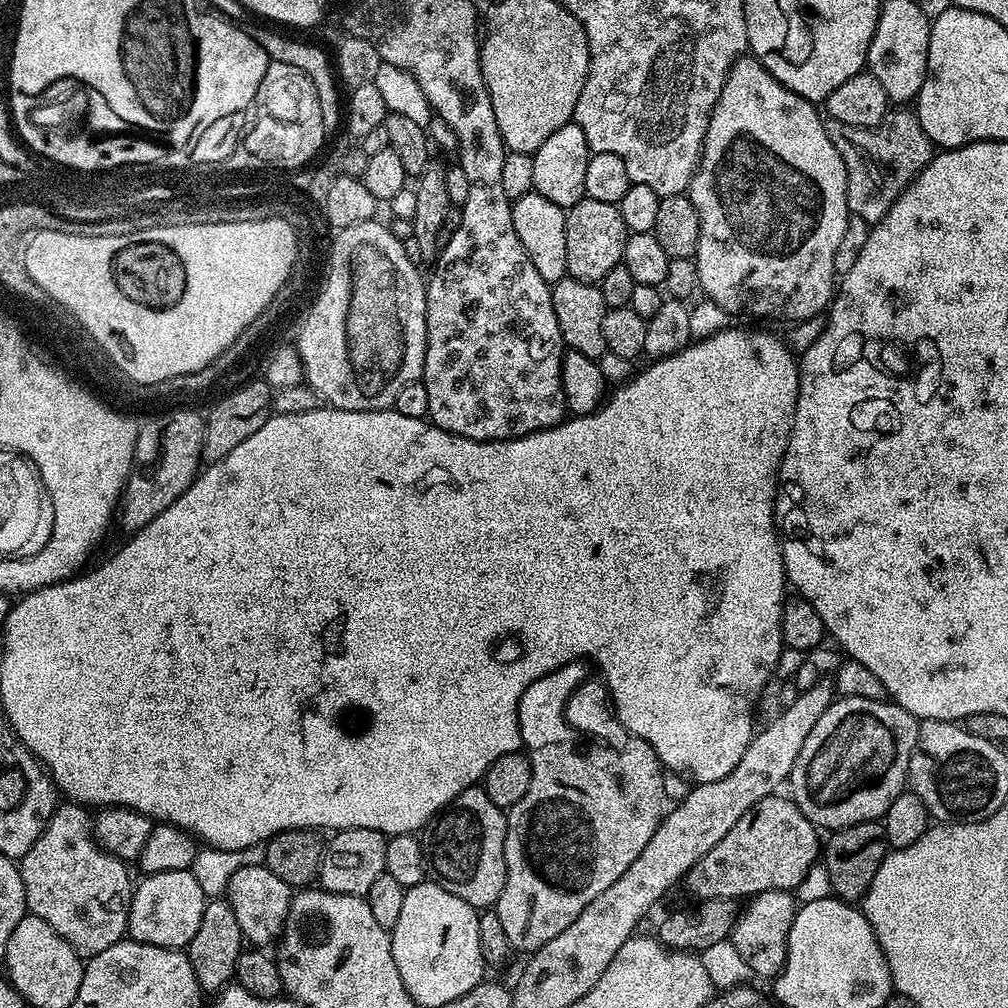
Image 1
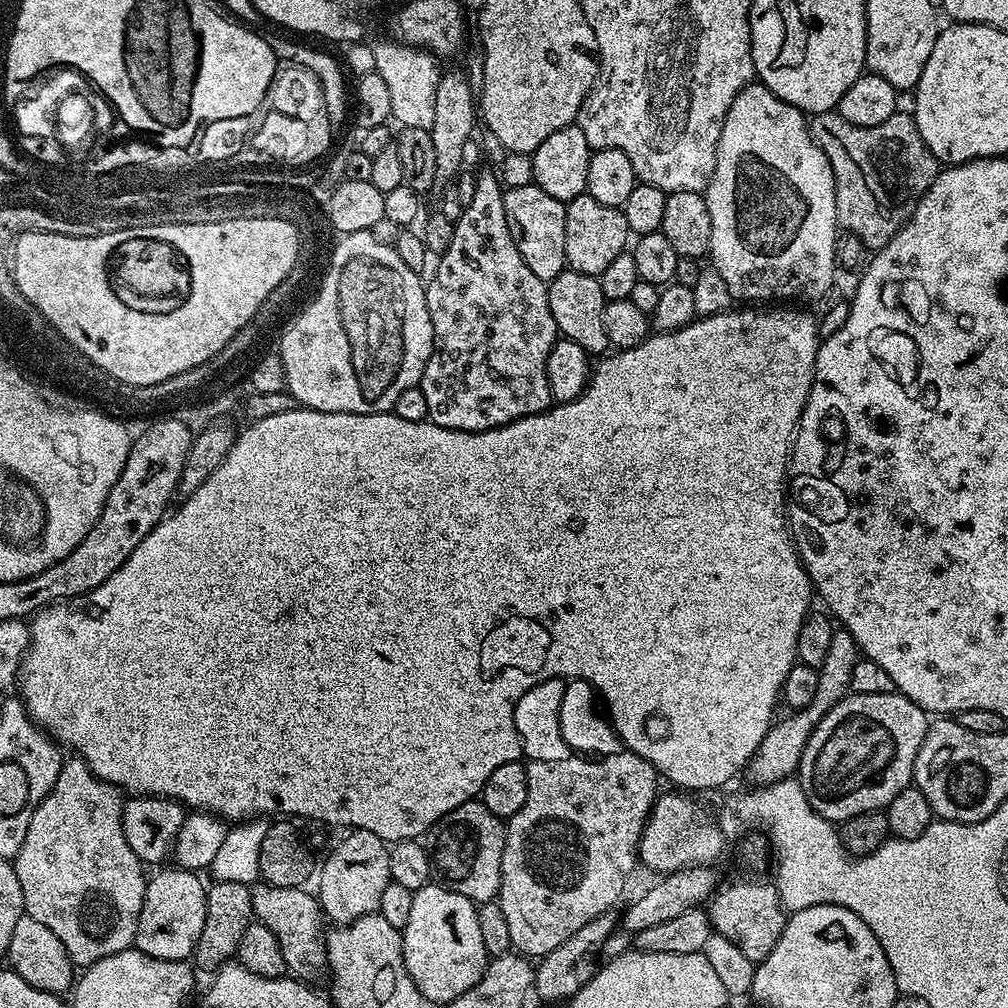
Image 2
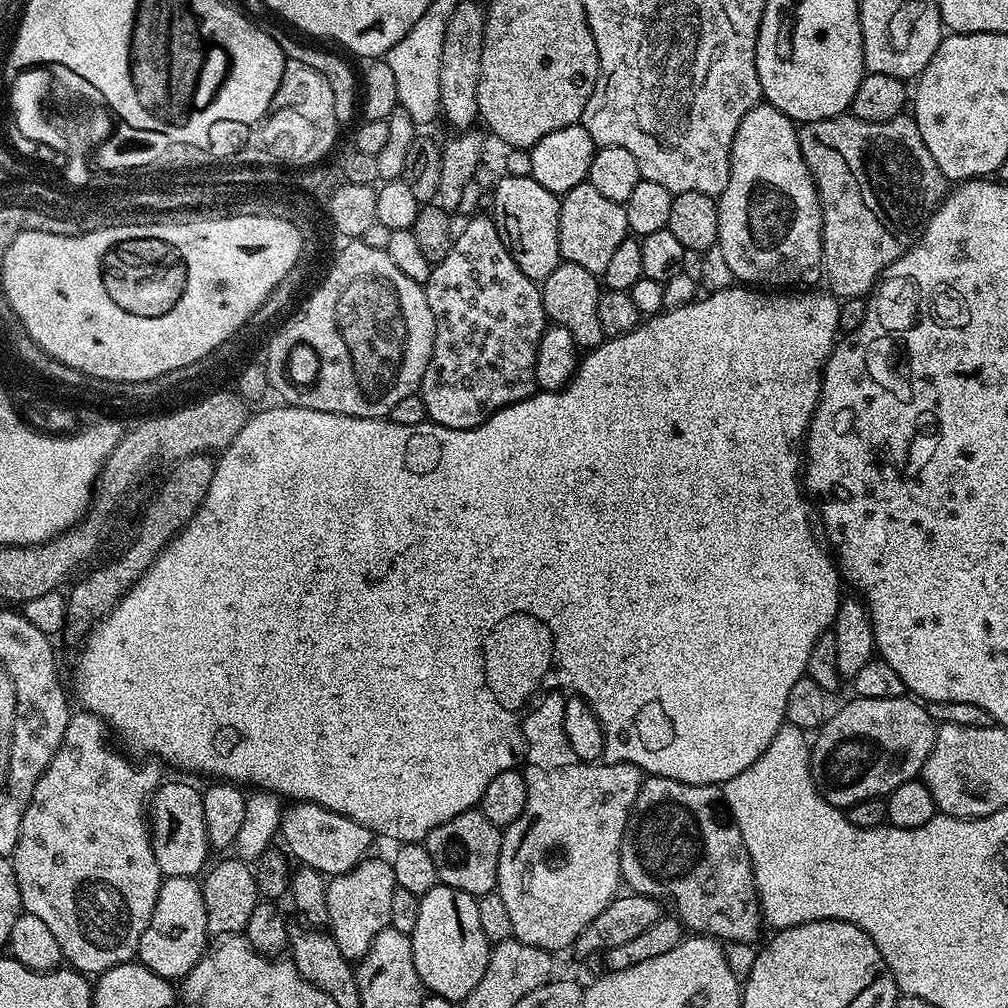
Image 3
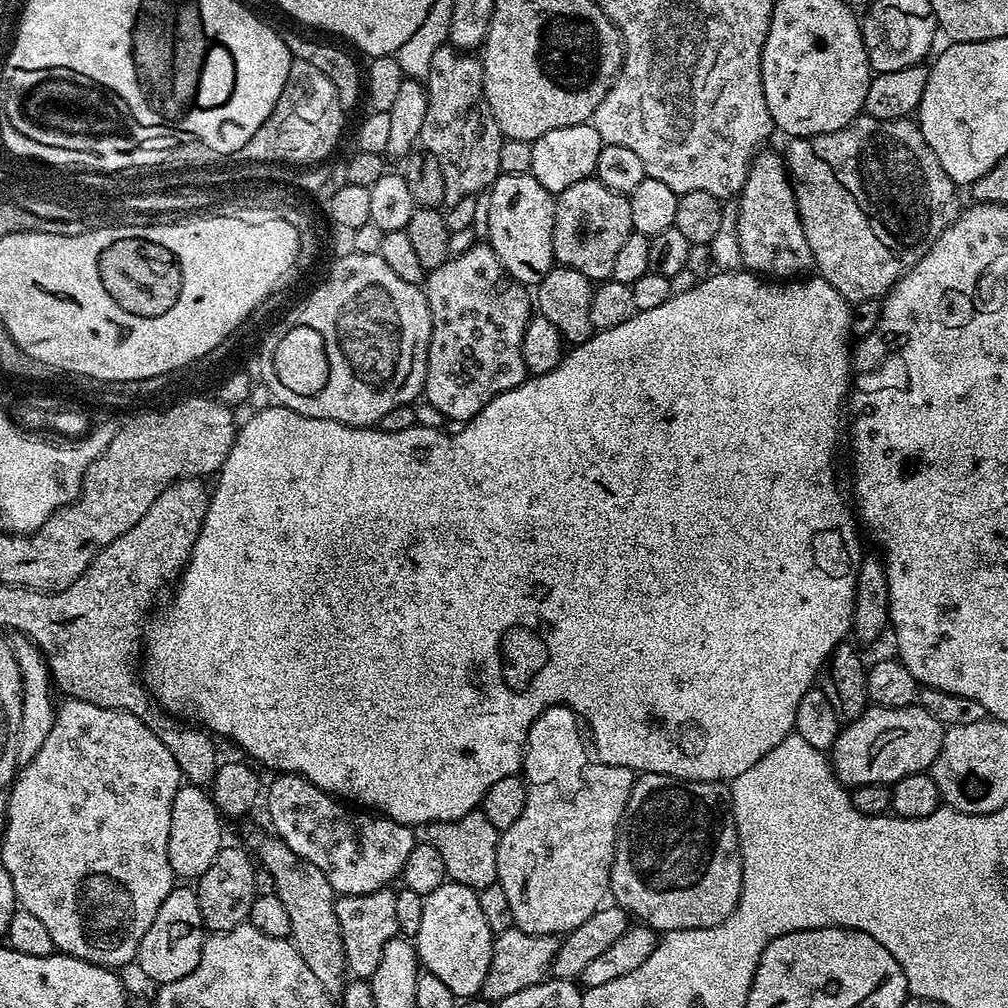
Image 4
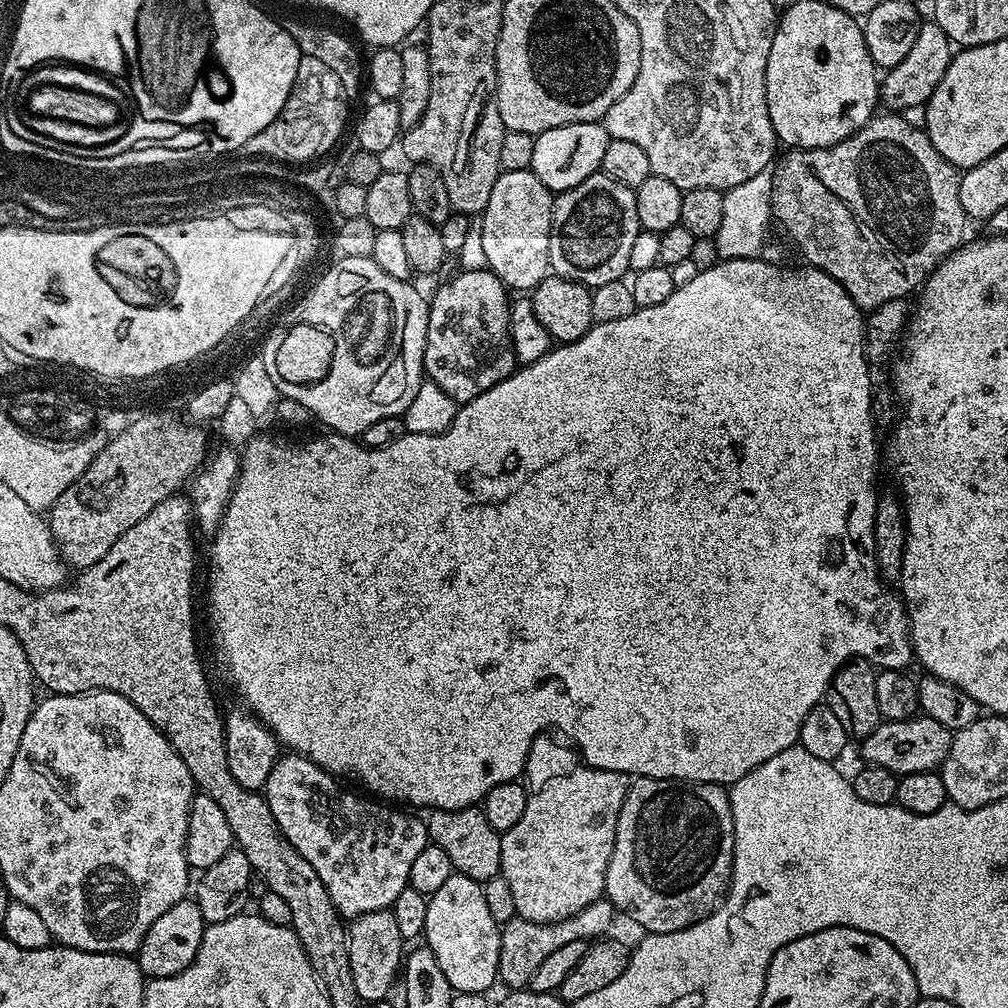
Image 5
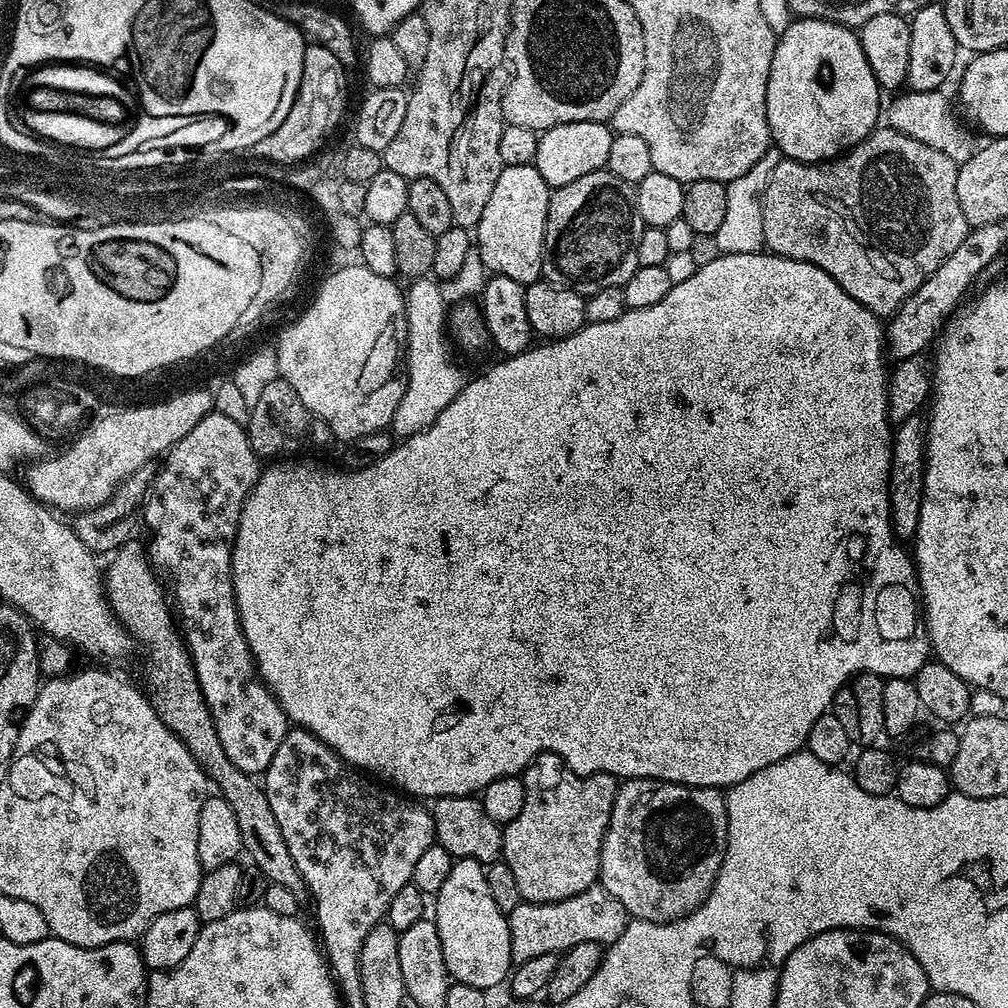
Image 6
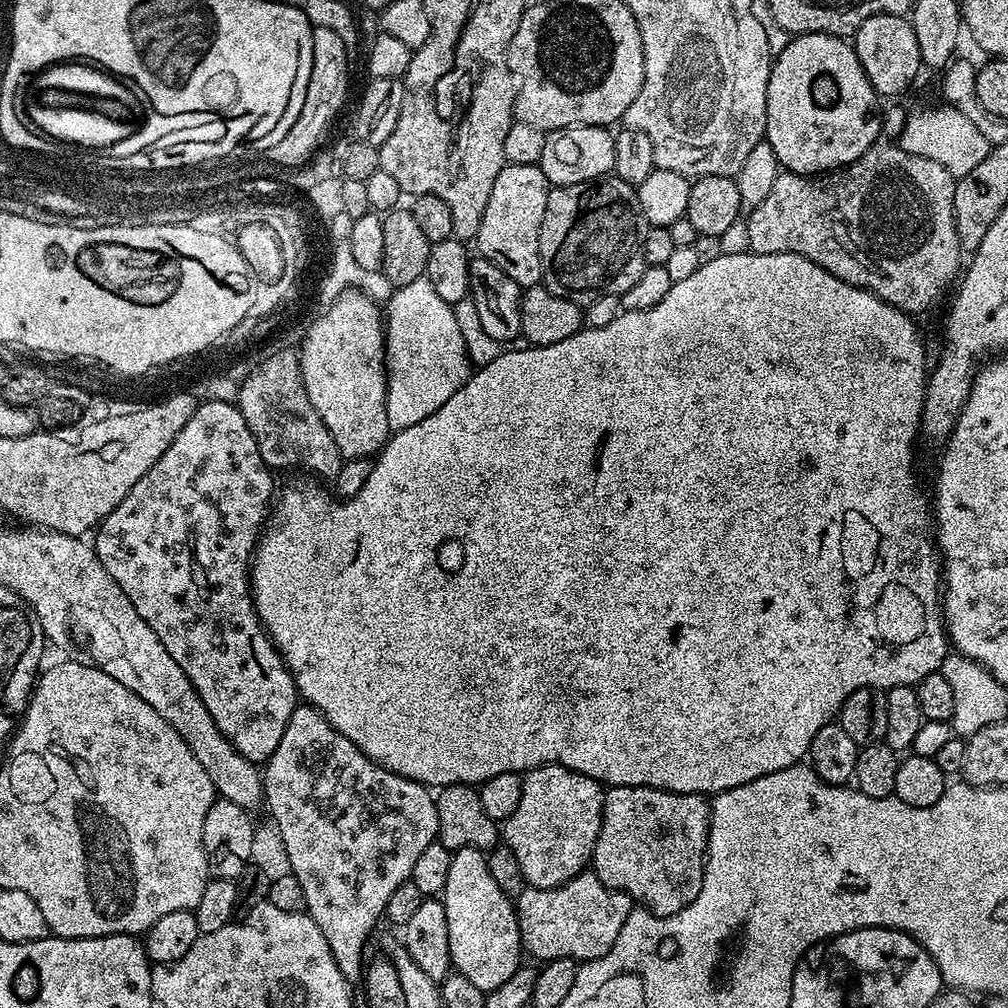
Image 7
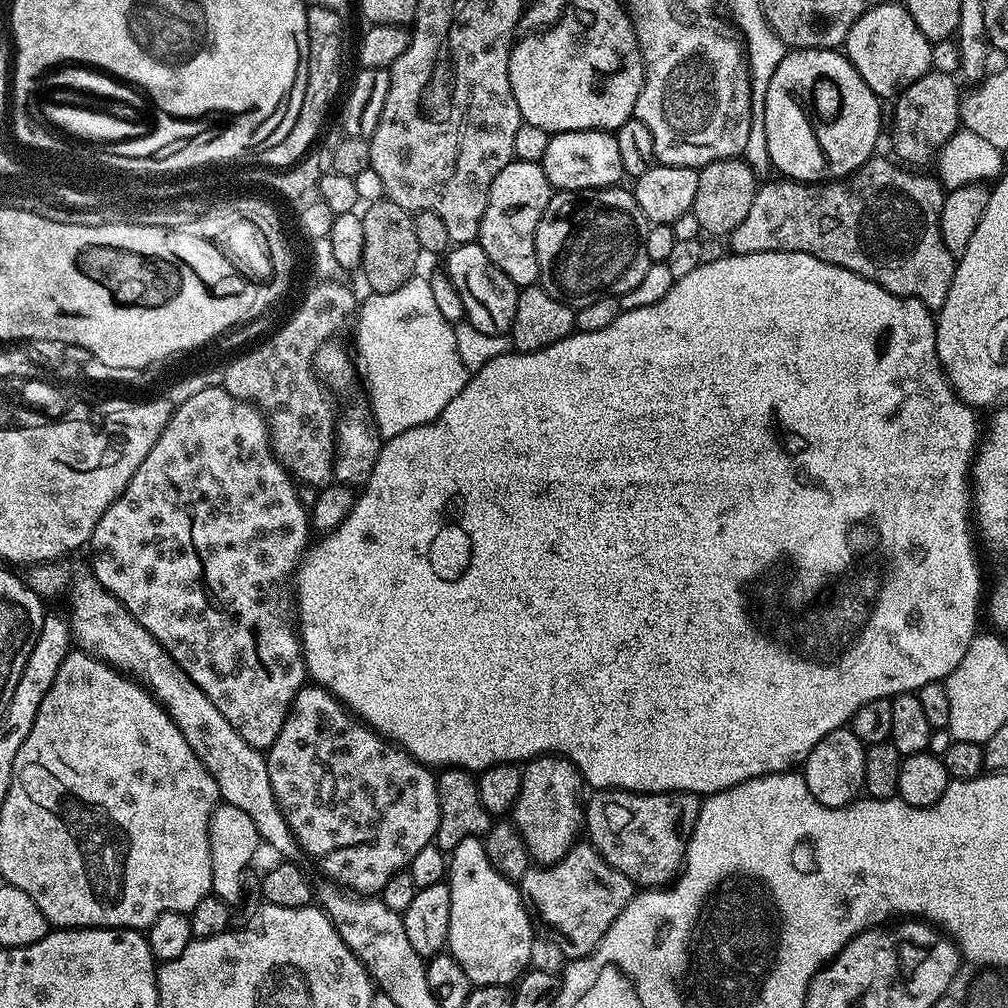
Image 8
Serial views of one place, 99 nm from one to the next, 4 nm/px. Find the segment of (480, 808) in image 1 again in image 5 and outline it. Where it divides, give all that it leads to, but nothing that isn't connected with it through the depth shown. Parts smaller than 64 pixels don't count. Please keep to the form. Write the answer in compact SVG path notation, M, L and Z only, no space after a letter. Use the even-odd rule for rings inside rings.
M479 807L459 808L458 810L437 808L427 813L426 823L429 841L442 846L442 850L446 850L453 869L459 875L481 882L500 875L501 833L496 832L494 826L490 826L486 814Z

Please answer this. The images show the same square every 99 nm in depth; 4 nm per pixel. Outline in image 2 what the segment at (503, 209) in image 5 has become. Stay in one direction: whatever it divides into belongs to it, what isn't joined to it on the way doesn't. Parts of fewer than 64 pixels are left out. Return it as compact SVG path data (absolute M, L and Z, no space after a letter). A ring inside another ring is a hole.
M536 183L526 186L514 186L504 194L506 210L506 226L510 230L510 238L514 238L514 246L518 246L518 254L522 254L522 262L538 274L545 282L558 278L558 274L566 271L566 204L558 198L550 198L546 190Z

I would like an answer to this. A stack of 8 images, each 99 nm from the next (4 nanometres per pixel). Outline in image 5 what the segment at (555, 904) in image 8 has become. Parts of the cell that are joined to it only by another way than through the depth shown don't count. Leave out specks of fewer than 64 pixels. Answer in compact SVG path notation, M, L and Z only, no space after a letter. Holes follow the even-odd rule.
M607 898L595 900L590 906L578 910L570 918L562 918L558 922L530 922L521 916L515 916L500 929L500 957L498 958L499 983L505 984L508 990L527 989L534 978L534 970L542 966L549 954L554 954L566 942L595 942L607 937L612 928L612 919L617 919L618 913Z

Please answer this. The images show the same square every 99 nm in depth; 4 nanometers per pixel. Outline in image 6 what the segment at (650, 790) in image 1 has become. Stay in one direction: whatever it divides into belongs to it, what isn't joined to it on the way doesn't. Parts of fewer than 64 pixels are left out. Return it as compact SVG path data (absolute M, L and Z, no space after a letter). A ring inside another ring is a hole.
M598 772L598 780L588 784L588 794L596 796L592 802L594 812L582 812L582 820L546 820L546 810L532 810L532 798L526 795L526 806L514 822L503 825L503 863L510 866L518 882L521 901L529 904L549 904L574 894L582 894L600 879L600 851L610 822L614 798L618 787L617 777Z

